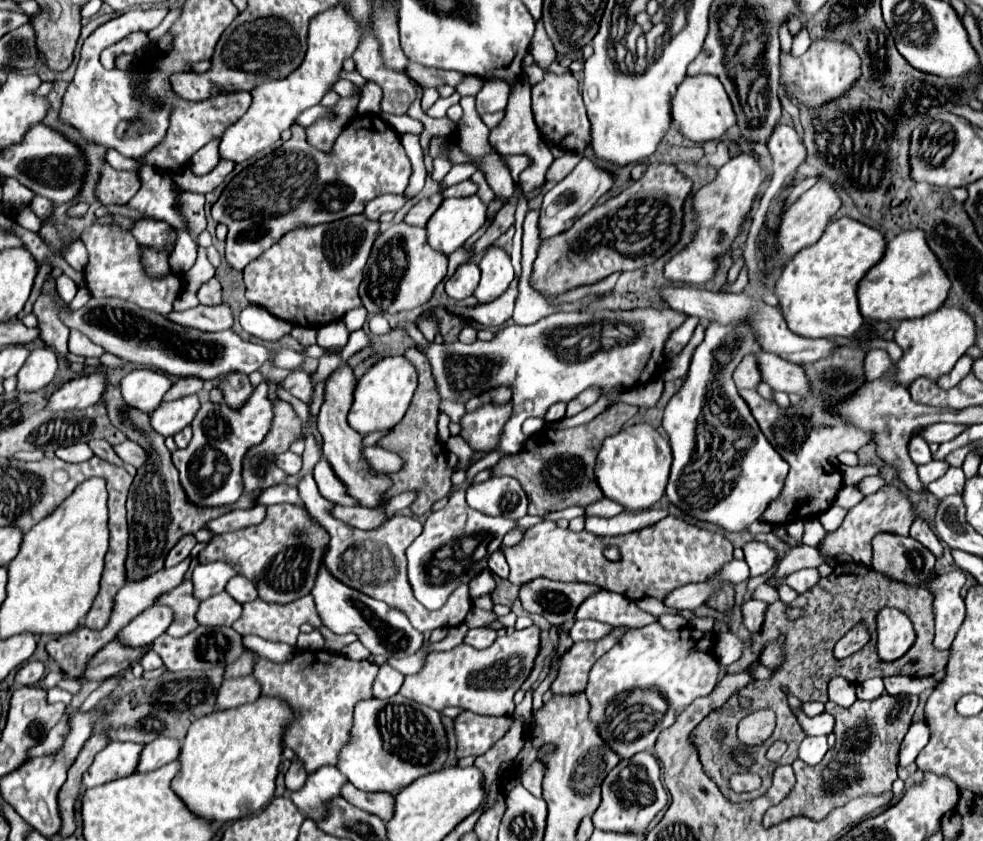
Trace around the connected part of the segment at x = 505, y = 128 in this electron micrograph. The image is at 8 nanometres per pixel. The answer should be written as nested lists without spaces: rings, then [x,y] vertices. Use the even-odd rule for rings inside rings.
[[[527,80],[519,82],[513,88],[513,94],[509,96],[509,104],[505,108],[505,118],[499,126],[495,126],[489,134],[489,142],[493,148],[497,148],[497,154],[523,154],[531,160],[531,164],[521,172],[521,190],[531,192],[539,188],[545,182],[545,172],[549,170],[549,164],[553,164],[553,156],[545,142],[541,140],[541,132],[537,132],[537,124],[531,114],[531,86]]]

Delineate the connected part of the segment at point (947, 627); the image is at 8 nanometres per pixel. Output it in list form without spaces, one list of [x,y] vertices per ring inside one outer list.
[[[951,570],[931,580],[933,608],[935,608],[935,640],[937,650],[951,648],[951,642],[965,618],[965,602],[959,590],[965,584],[965,574],[961,570]]]

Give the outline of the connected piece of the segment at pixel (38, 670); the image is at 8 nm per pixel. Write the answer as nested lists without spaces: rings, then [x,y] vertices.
[[[29,660],[25,662],[19,672],[15,674],[15,684],[17,686],[31,686],[31,684],[39,684],[45,676],[45,666],[41,662]]]

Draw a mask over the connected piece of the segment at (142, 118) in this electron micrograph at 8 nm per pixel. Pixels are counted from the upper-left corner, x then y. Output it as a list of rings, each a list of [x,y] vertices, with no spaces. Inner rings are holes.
[[[151,8],[151,10],[129,10],[115,20],[109,20],[101,24],[85,42],[81,48],[79,66],[75,72],[73,82],[69,84],[65,96],[63,96],[63,108],[61,108],[61,120],[75,126],[89,142],[99,142],[109,148],[117,148],[119,154],[125,158],[145,158],[161,140],[165,140],[165,132],[169,128],[171,118],[171,106],[169,102],[161,102],[149,94],[141,94],[137,86],[145,84],[149,80],[149,72],[157,68],[157,64],[149,64],[149,70],[143,66],[141,70],[105,70],[99,64],[99,52],[107,46],[117,44],[127,34],[137,30],[153,30],[161,24],[165,18],[165,8]]]

